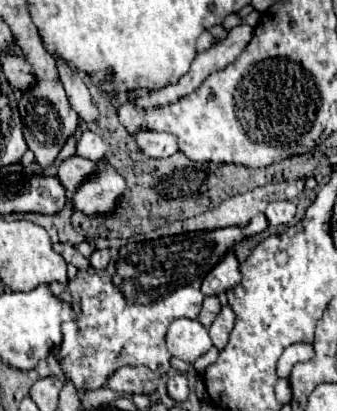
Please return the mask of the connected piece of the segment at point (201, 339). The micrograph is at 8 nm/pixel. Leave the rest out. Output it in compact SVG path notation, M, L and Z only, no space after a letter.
M177 318L167 330L167 348L171 356L183 362L195 362L211 348L209 332L199 324L199 320Z

